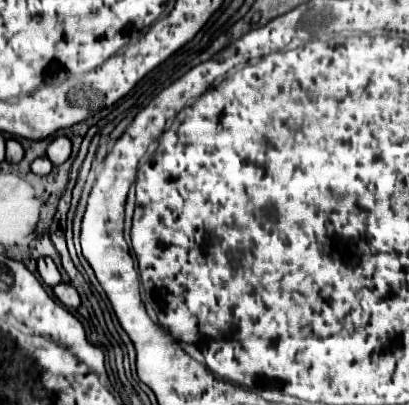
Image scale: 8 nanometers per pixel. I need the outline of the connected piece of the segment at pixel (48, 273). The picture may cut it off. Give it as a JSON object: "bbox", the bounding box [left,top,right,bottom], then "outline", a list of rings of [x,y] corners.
{"bbox":[37,259,61,287],"outline":[[[39,259],[39,263],[37,263],[37,271],[39,271],[39,275],[41,275],[41,279],[43,279],[45,285],[55,287],[55,285],[61,283],[59,269],[55,267],[55,263],[53,263],[51,259]]]}

